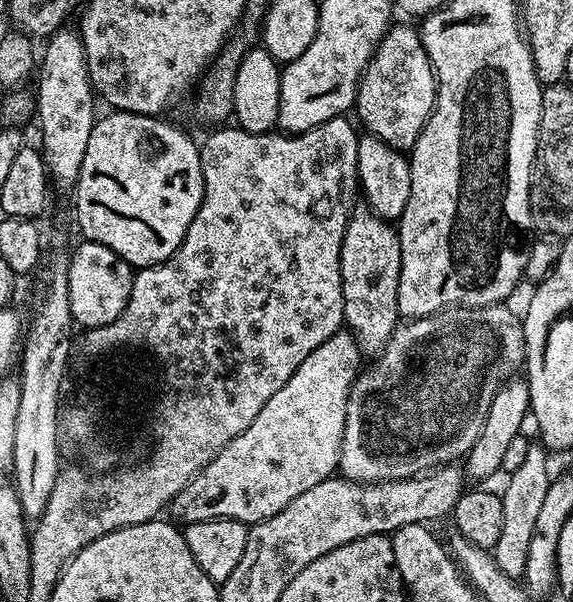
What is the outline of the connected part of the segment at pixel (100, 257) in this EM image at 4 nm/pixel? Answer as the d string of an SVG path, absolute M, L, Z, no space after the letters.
M80 241L80 246L69 254L69 308L71 321L76 327L83 326L87 330L95 330L98 326L108 326L125 312L125 304L129 304L129 292L133 288L136 271L113 248L105 248L105 244Z

